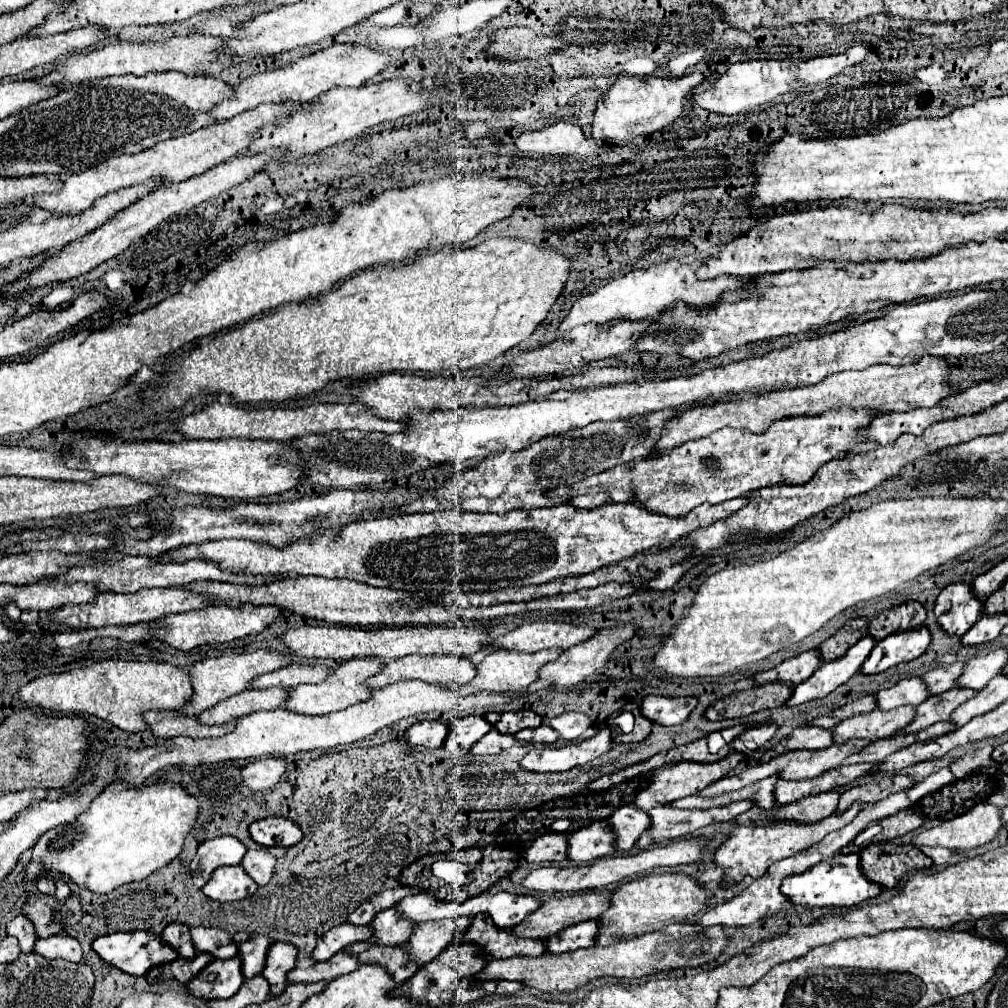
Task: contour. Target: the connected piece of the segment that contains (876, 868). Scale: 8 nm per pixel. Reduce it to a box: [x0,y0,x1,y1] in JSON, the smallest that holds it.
[860,842,932,888]

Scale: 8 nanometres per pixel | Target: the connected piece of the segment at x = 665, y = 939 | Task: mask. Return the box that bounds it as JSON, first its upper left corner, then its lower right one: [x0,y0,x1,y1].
[478,924,728,992]

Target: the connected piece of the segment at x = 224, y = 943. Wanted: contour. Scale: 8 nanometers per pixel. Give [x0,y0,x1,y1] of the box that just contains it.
[192,928,238,960]

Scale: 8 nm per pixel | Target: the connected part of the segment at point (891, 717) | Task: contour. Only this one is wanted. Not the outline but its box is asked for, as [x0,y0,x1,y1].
[832,706,914,744]

